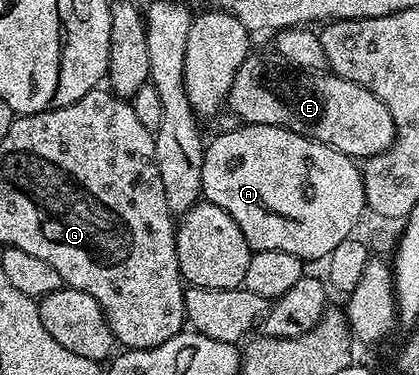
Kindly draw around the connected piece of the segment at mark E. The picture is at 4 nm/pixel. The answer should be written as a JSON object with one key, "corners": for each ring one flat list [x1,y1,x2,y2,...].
{"corners":[[271,52,255,53,248,53,241,68,237,68,229,95,229,106,235,109,239,120,253,126,276,126,297,132,356,160,377,156,394,144,393,116,389,116,389,108,367,86,330,72,299,70]]}

